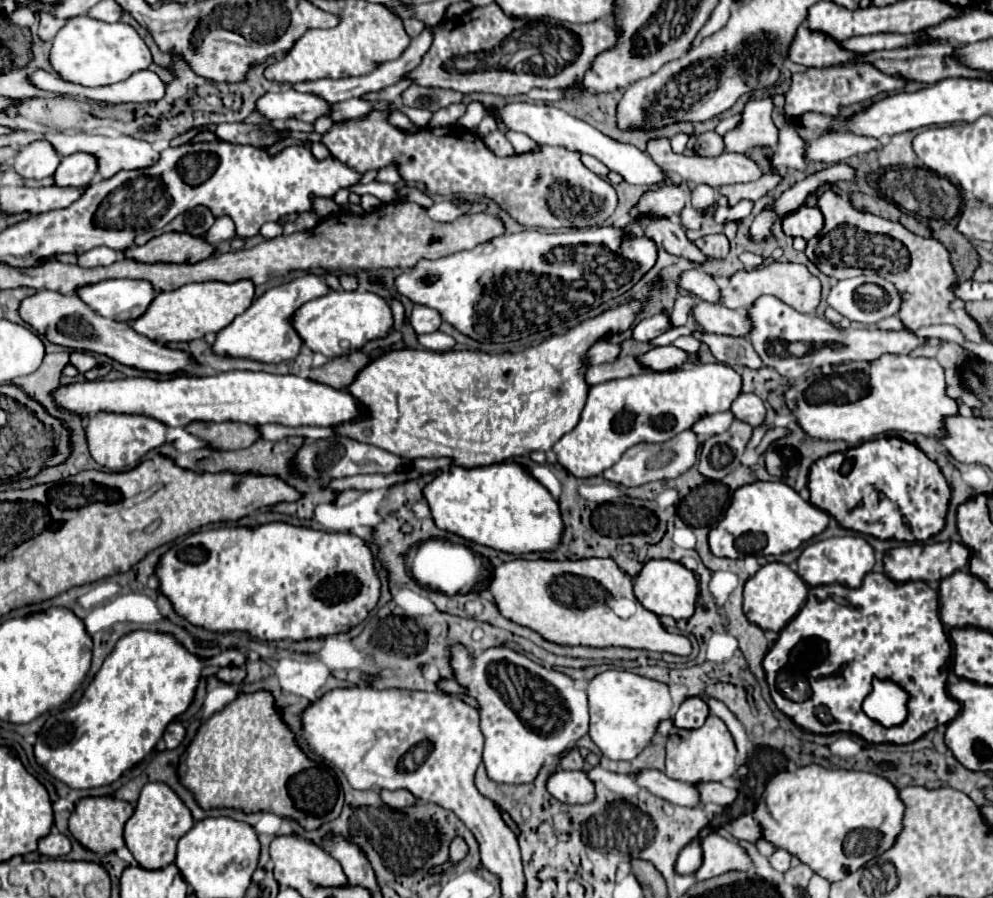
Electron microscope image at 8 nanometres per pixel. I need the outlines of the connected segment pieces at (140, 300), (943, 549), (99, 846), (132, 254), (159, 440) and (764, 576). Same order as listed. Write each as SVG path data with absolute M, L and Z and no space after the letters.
M109 279L81 287L77 293L99 315L127 323L143 317L157 295L149 281L139 279Z
M945 541L945 543L933 543L933 545L907 545L885 553L885 573L899 583L907 583L907 581L937 583L953 575L961 567L965 567L969 559L971 559L971 551L963 543Z
M85 797L75 805L75 813L71 813L69 817L69 829L83 847L105 855L125 845L123 827L131 815L133 815L133 805L127 801L115 797Z
M163 233L143 247L131 247L131 251L125 251L129 259L141 263L197 263L209 259L213 253L215 247L205 237L193 237L187 233Z
M101 411L89 417L85 425L87 425L91 457L109 471L123 471L123 469L133 467L147 451L161 447L167 435L167 427L163 427L163 423L147 415L125 415L125 413Z
M767 563L745 583L743 595L745 595L745 605L743 605L745 617L751 623L759 625L763 631L779 633L803 609L803 603L807 601L809 595L809 587L785 563Z

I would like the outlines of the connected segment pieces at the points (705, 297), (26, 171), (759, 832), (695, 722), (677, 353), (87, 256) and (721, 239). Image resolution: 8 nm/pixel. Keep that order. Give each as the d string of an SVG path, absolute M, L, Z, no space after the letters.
M699 269L685 271L681 275L681 287L687 289L689 293L693 293L701 301L721 303L721 289L719 289L717 281Z
M33 141L15 157L13 169L27 179L51 177L61 163L61 155L49 141Z
M743 815L737 821L731 823L733 833L737 839L749 841L753 845L757 845L763 839L763 827L757 823L757 819L753 815Z
M689 697L677 709L677 715L675 715L673 723L679 729L697 729L705 723L707 715L709 715L707 703L701 697Z
M673 345L655 347L649 353L639 357L639 361L645 367L651 367L653 371L673 371L673 369L679 369L687 359L689 359L689 355L685 351L673 347Z
M95 247L79 257L79 265L81 267L99 267L99 265L111 265L117 259L119 259L119 255L115 251L111 251L109 247Z
M707 235L695 241L695 245L707 255L707 257L725 257L729 251L729 241L725 235Z

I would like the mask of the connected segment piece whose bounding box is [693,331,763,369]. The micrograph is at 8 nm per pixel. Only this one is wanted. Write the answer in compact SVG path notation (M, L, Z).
M693 331L693 335L709 345L713 357L719 363L725 363L731 367L743 365L749 369L761 369L763 367L759 355L755 353L755 349L751 347L751 343L747 339L727 337L727 335L709 335L709 333L699 333L699 331Z

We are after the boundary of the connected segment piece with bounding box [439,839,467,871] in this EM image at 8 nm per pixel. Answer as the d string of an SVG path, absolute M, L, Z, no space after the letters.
M453 839L453 843L451 843L451 859L449 859L449 863L445 863L443 867L439 867L439 871L443 871L443 869L447 869L449 865L461 861L465 855L467 855L467 845L465 845L465 841L463 841L463 839Z

